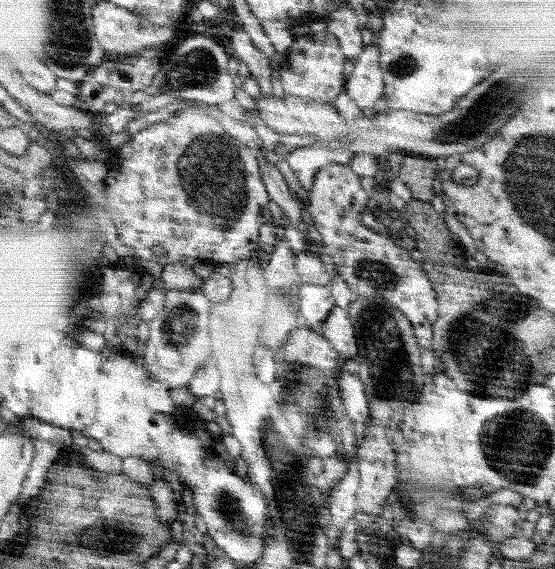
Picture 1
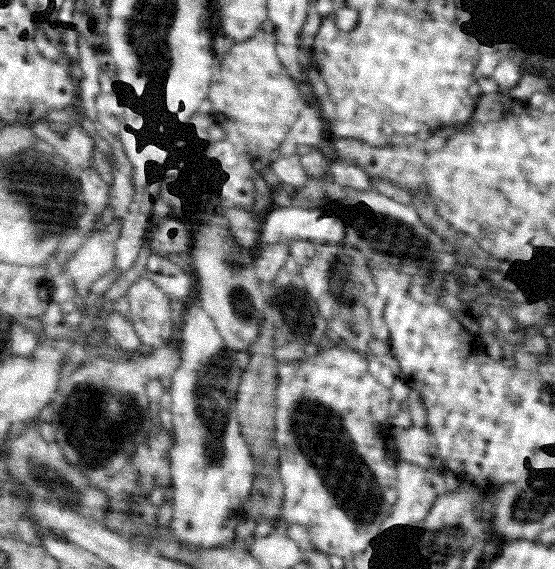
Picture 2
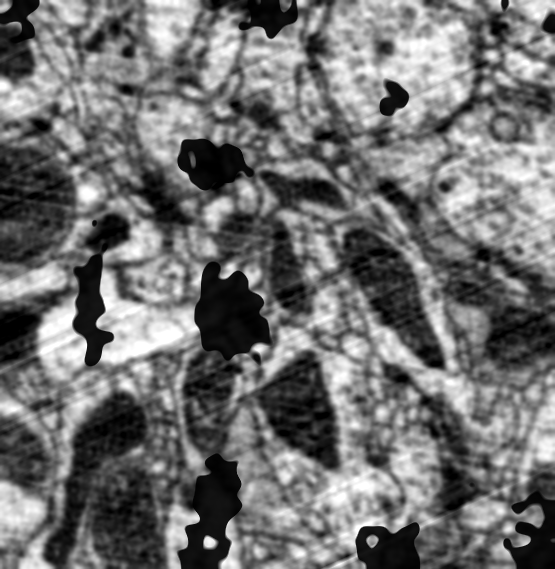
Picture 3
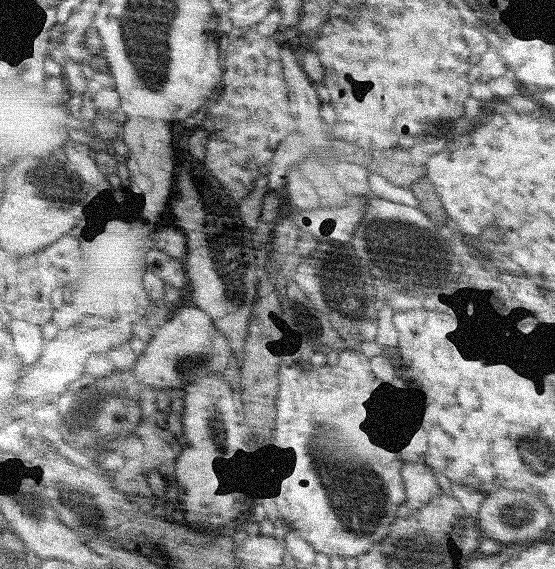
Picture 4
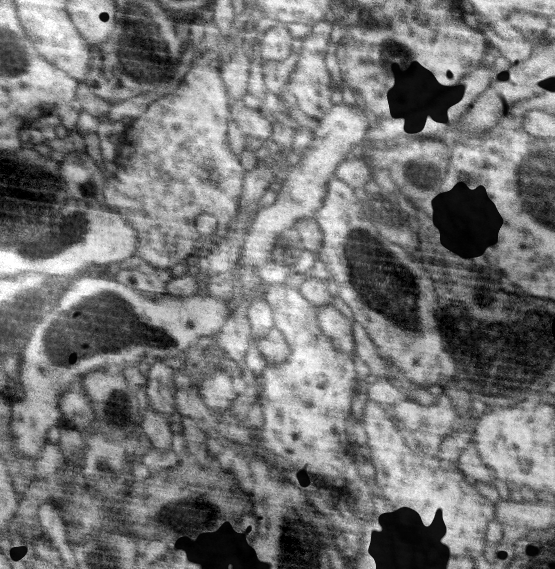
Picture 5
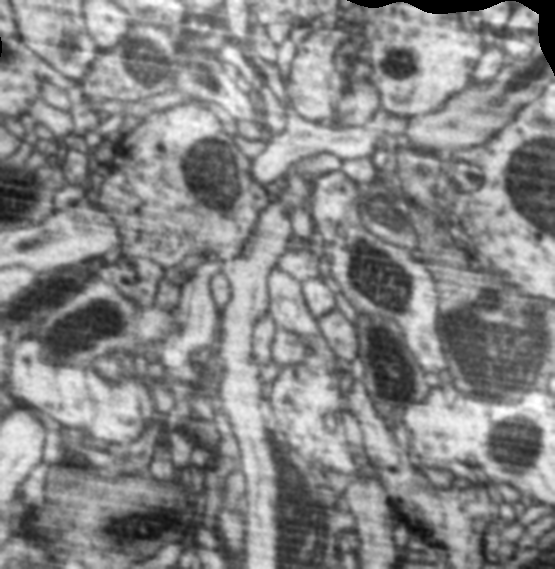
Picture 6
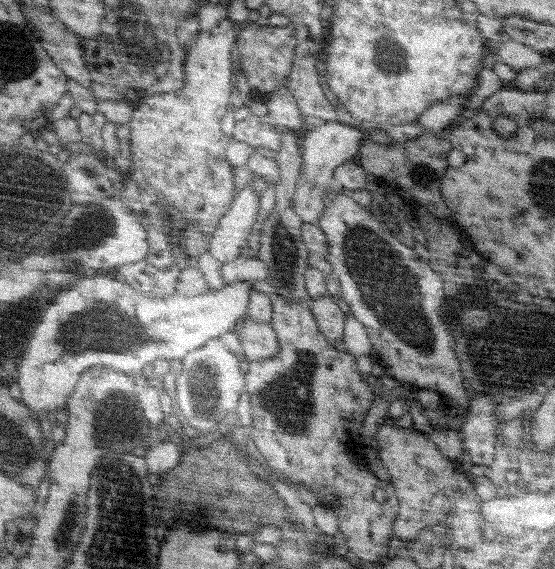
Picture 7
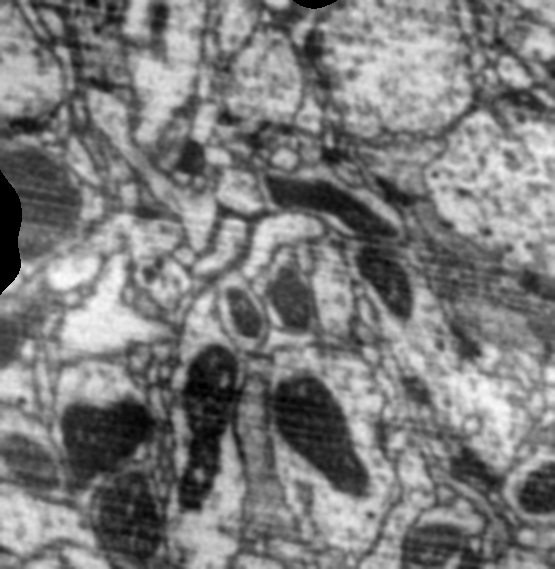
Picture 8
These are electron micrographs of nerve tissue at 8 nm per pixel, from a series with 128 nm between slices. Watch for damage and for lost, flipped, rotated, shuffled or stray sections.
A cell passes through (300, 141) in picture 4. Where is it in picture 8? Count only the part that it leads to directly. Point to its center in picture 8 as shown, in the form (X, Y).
(311, 117)

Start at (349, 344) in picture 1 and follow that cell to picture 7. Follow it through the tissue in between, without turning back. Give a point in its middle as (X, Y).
(332, 322)

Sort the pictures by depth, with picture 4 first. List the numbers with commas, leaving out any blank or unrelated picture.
4, 2, 8, 3, 7, 5, 6, 1

